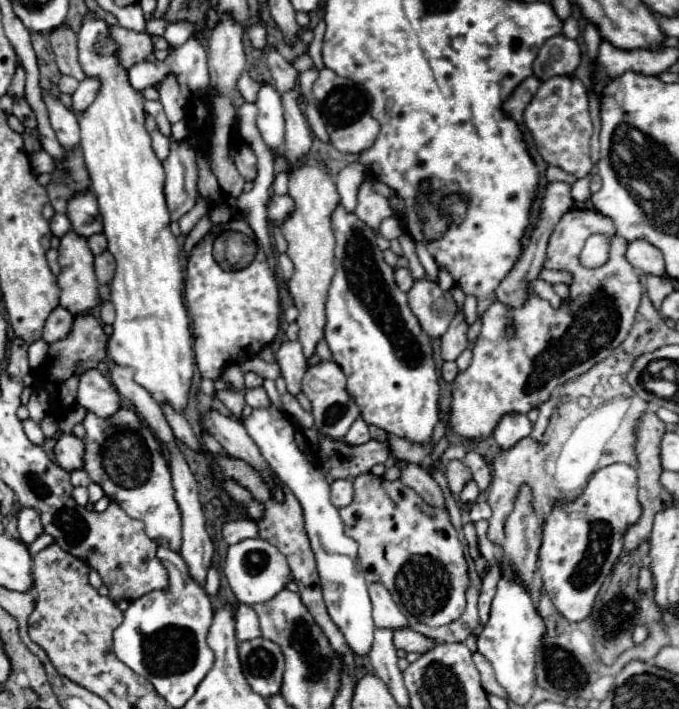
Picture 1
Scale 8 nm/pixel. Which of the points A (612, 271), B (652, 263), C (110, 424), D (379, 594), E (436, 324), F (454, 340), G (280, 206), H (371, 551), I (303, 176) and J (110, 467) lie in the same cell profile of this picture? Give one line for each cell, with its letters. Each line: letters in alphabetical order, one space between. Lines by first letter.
A
B
C J
D
E
F
G
H
I

